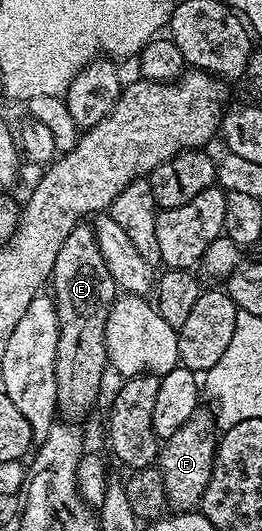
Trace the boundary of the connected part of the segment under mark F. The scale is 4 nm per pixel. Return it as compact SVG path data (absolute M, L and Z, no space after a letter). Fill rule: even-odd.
M198 410L182 426L182 430L163 441L158 457L158 467L165 484L167 507L172 510L192 510L197 507L210 482L218 443L217 421L211 411Z

